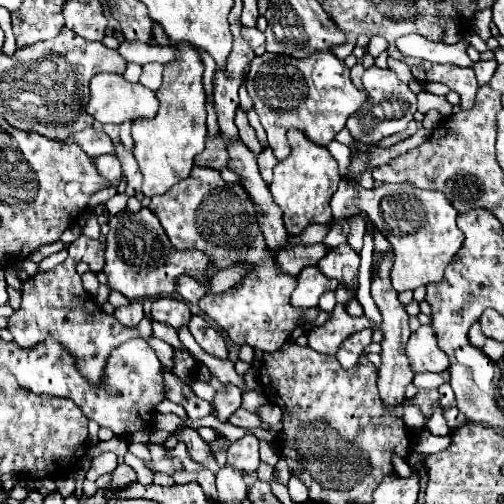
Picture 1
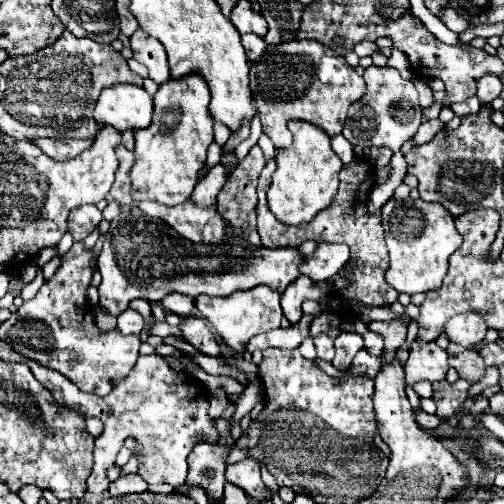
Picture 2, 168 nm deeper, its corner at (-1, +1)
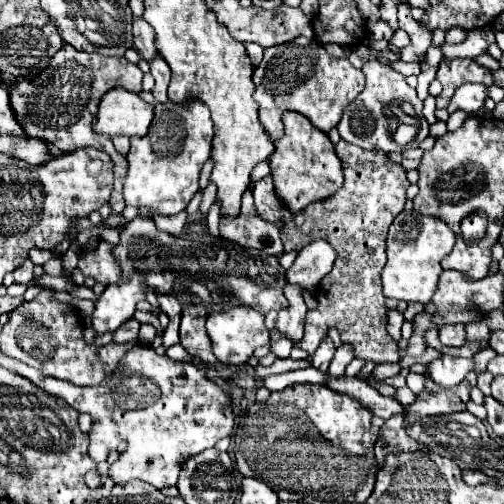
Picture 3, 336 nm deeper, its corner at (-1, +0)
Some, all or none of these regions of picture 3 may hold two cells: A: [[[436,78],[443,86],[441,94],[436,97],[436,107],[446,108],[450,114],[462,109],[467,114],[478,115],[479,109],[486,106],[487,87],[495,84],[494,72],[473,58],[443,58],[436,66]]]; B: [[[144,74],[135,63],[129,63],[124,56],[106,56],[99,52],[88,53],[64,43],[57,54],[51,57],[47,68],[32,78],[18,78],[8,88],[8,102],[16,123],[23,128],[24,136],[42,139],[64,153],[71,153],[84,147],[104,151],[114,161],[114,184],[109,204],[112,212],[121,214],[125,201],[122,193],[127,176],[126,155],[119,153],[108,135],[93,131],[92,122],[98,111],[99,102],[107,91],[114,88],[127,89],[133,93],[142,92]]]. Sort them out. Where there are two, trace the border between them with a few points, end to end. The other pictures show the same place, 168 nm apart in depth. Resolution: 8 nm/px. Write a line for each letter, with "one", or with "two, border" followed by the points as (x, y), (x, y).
A: two, border (487, 86), (483, 82), (463, 83), (452, 94), (448, 105), (445, 107)
B: one

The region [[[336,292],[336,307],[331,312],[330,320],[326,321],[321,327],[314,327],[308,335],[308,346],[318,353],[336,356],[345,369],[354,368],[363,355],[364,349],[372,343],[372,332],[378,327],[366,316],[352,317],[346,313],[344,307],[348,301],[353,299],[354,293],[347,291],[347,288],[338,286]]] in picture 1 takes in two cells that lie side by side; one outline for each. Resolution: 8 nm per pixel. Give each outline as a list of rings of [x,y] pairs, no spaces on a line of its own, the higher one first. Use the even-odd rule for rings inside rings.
[[[338,286],[336,292],[336,307],[331,312],[330,320],[321,327],[314,327],[308,335],[308,346],[318,353],[335,356],[342,342],[349,335],[369,328],[376,330],[378,327],[366,316],[352,317],[346,313],[344,307],[348,301],[353,299],[354,293],[347,288]]]
[[[366,328],[363,331],[358,331],[349,335],[342,346],[339,347],[338,352],[335,353],[336,360],[340,362],[345,369],[354,368],[359,362],[359,358],[363,355],[364,349],[372,343],[373,330]]]

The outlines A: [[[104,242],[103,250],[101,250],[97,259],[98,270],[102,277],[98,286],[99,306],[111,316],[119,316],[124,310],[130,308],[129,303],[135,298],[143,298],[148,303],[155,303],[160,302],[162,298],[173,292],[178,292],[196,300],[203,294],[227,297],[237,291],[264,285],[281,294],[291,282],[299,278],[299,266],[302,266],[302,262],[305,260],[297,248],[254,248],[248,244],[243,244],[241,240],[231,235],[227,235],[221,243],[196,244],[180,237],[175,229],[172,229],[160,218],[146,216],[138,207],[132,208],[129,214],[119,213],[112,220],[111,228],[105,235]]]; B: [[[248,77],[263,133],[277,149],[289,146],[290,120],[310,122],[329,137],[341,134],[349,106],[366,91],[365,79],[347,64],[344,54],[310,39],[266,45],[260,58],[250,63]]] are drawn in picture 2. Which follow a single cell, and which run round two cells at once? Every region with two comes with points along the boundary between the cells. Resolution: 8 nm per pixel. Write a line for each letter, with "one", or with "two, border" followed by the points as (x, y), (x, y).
A: one
B: one

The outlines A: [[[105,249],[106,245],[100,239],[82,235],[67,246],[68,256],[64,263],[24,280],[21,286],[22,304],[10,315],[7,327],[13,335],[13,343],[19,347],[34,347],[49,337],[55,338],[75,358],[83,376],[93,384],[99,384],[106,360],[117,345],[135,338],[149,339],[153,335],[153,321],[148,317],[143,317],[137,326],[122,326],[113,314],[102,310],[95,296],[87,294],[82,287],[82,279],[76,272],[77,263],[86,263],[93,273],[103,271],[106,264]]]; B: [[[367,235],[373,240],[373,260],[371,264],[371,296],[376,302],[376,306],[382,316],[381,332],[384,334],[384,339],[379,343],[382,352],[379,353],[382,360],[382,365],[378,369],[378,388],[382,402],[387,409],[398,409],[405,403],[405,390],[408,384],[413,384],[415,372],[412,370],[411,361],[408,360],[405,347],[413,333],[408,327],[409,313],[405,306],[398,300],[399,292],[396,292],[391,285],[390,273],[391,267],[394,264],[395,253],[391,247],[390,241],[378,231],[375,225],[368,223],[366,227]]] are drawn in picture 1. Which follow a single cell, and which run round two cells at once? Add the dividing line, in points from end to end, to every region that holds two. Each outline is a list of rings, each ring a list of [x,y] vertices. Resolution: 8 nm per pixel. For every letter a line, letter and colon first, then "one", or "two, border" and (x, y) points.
A: one
B: one

